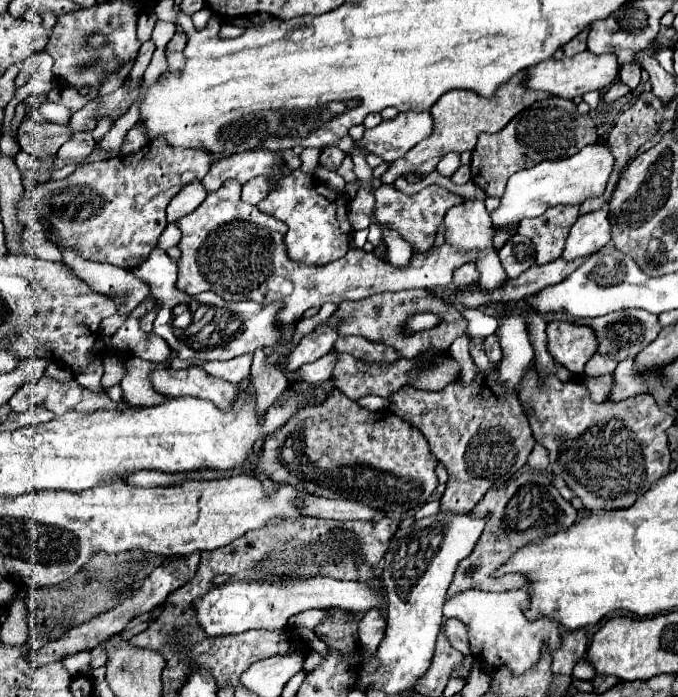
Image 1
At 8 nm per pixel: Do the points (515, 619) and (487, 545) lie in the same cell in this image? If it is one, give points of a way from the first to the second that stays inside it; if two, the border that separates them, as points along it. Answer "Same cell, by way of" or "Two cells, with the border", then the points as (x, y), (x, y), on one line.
Two cells, with the border (448, 595), (457, 594), (465, 589), (472, 588), (490, 592), (503, 592), (513, 589), (528, 590)

